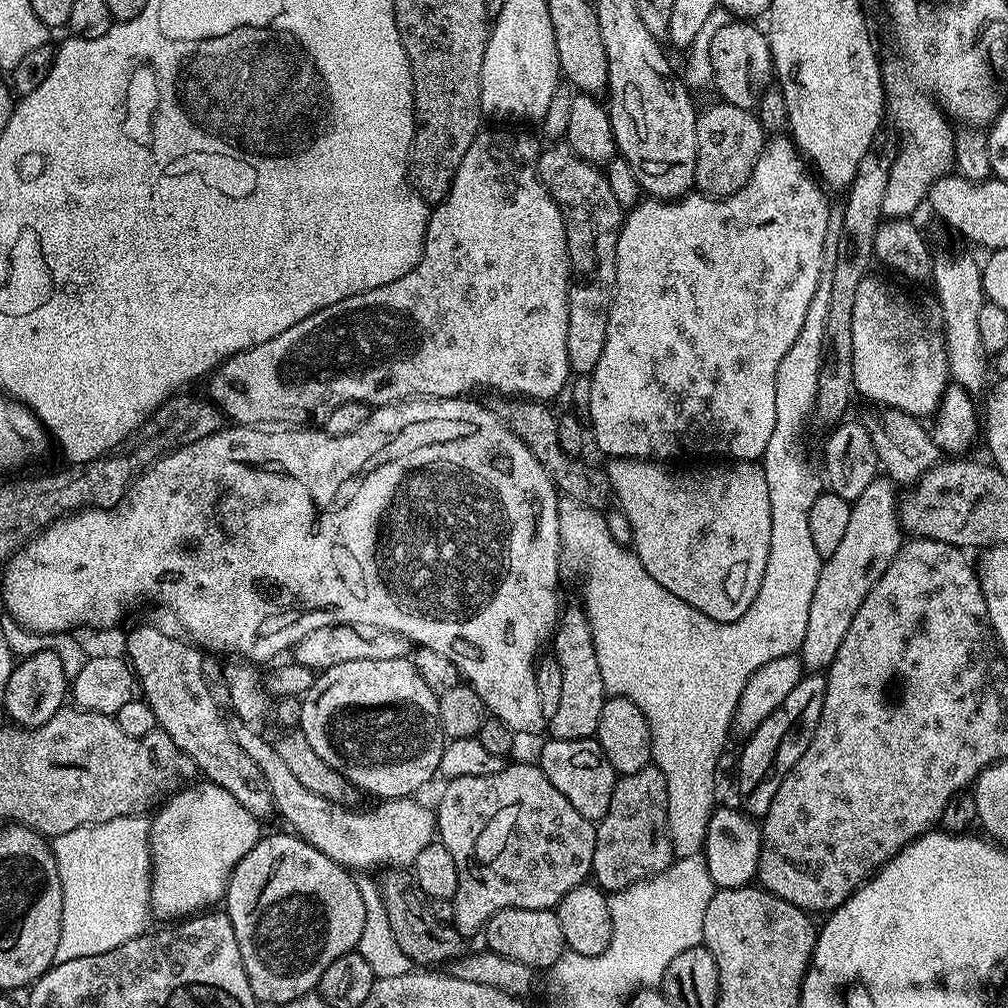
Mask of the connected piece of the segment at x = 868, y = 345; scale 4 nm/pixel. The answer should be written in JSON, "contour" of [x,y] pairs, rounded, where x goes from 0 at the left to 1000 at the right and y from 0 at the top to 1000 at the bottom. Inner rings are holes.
{"contour":[[[858,276],[847,292],[845,326],[848,388],[870,397],[870,402],[917,414],[942,379],[940,347],[932,309],[909,306],[907,299],[884,290],[875,279]]]}

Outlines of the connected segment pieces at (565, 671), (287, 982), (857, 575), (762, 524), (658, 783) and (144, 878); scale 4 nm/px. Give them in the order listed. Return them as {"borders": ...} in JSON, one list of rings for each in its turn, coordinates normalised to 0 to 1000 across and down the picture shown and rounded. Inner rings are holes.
{"borders":[[[[578,610],[563,611],[555,616],[547,632],[546,640],[552,648],[550,654],[557,669],[558,688],[554,692],[554,704],[546,712],[546,730],[550,734],[581,734],[590,731],[593,712],[601,693],[599,678],[593,665],[587,631]]],[[[263,828],[250,840],[250,846],[230,864],[230,869],[226,872],[224,904],[236,931],[236,942],[240,942],[240,958],[244,958],[244,970],[248,974],[248,982],[259,997],[278,996],[278,998],[285,998],[290,992],[307,987],[316,977],[319,966],[323,966],[323,958],[327,958],[327,954],[339,950],[339,946],[350,943],[354,939],[359,929],[360,919],[363,917],[364,903],[367,900],[366,894],[361,894],[356,879],[349,874],[350,866],[346,862],[342,861],[340,857],[331,856],[326,849],[297,829],[285,828],[280,831]]],[[[879,474],[863,478],[845,500],[843,519],[831,546],[814,559],[812,581],[808,581],[808,593],[804,593],[800,633],[796,633],[792,648],[799,668],[813,669],[825,660],[827,649],[831,649],[831,641],[835,641],[835,633],[839,633],[839,625],[843,623],[851,601],[855,601],[859,589],[863,589],[865,580],[871,577],[893,544],[895,528],[889,510],[889,492],[883,482],[884,477]]],[[[630,451],[613,452],[602,457],[603,480],[615,499],[617,514],[625,518],[627,534],[626,543],[631,553],[637,558],[641,569],[653,577],[653,581],[661,581],[665,589],[677,593],[688,605],[700,609],[704,613],[722,618],[731,615],[744,603],[752,581],[756,579],[756,569],[760,565],[760,554],[764,550],[764,538],[766,537],[766,503],[764,502],[764,482],[760,478],[760,470],[753,459],[745,456],[726,456],[725,458],[702,458],[699,464],[662,464],[662,459],[651,454],[632,454]]],[[[644,760],[624,770],[615,770],[605,792],[605,804],[591,817],[586,863],[590,876],[606,887],[664,861],[669,846],[662,820],[663,789],[657,764]]],[[[126,810],[125,812],[113,812],[109,815],[100,817],[88,817],[85,821],[69,823],[69,827],[55,830],[51,834],[51,838],[58,859],[58,871],[62,875],[62,927],[58,931],[56,956],[73,954],[73,950],[85,950],[93,946],[105,946],[109,942],[129,935],[135,929],[144,928],[143,908],[149,905],[149,817],[143,810]]]]}

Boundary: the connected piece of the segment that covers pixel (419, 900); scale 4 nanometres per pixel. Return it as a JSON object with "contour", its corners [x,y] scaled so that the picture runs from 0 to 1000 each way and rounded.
{"contour":[[[389,859],[377,873],[376,900],[381,903],[387,926],[395,935],[395,939],[410,957],[435,956],[460,947],[461,930],[452,924],[448,917],[439,917],[431,909],[428,896],[423,892],[420,883],[413,877],[408,864],[397,859]]]}

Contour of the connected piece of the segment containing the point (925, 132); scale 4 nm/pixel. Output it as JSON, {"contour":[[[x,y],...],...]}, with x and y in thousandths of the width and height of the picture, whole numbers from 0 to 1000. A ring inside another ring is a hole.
{"contour":[[[882,103],[879,119],[885,122],[889,135],[893,138],[893,148],[884,156],[883,175],[879,181],[879,192],[875,192],[875,211],[881,216],[901,216],[912,202],[918,201],[921,188],[936,175],[941,174],[946,167],[946,148],[949,136],[944,136],[944,127],[937,120],[934,108],[927,103]]]}

